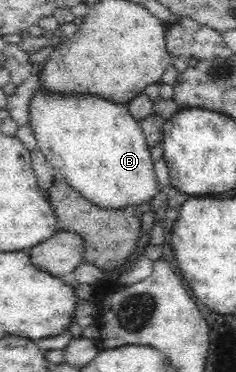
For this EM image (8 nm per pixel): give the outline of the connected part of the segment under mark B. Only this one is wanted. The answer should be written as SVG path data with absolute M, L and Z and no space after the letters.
M37 89L33 99L29 101L28 123L33 128L38 150L53 165L58 176L95 205L105 209L138 207L161 191L145 134L138 120L129 112L127 103L115 103L98 95L45 94Z

